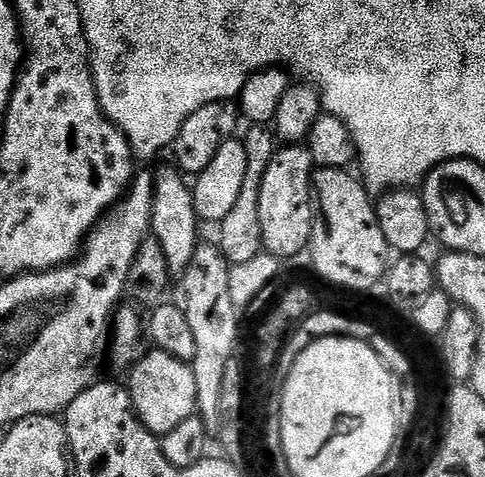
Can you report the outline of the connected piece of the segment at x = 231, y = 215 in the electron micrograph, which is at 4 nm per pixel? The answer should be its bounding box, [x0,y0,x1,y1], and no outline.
[216,124,276,266]

